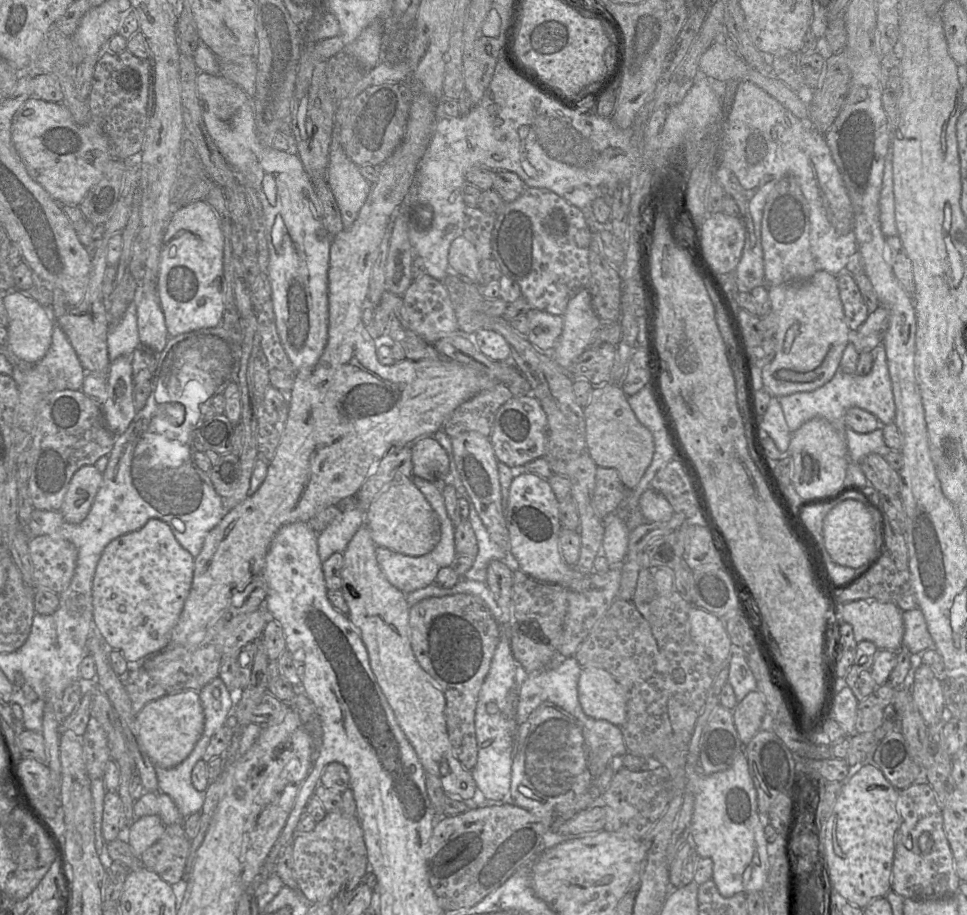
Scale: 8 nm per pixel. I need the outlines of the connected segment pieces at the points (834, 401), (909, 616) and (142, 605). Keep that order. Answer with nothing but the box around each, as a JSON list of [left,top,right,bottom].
[[778,343,896,438],[902,608,935,654],[92,518,195,666]]

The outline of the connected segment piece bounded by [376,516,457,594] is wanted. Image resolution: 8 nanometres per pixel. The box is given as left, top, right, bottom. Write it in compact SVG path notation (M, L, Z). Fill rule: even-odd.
M449 516L440 521L441 538L436 547L423 556L408 556L384 547L376 547L376 558L385 578L404 594L425 588L435 583L438 571L446 566L452 566L456 557L454 543L454 524Z

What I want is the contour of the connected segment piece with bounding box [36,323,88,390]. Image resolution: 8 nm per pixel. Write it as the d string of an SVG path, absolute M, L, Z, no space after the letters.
M55 323L52 343L46 355L36 364L48 369L50 373L63 371L66 375L67 389L81 390L86 374L75 349L64 330Z

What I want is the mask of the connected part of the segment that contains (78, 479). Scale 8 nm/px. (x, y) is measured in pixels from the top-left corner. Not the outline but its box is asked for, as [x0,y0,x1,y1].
[59,465,102,524]

